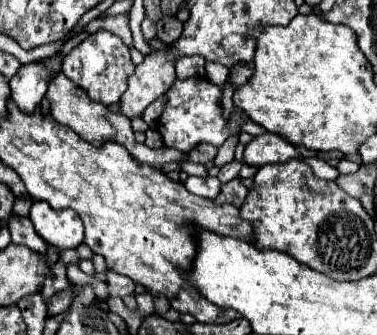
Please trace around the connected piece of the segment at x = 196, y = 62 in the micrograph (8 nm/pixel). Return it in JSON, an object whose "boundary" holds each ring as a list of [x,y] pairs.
{"boundary":[[[185,56],[176,61],[176,77],[184,80],[193,76],[205,75],[206,61],[201,56]]]}

